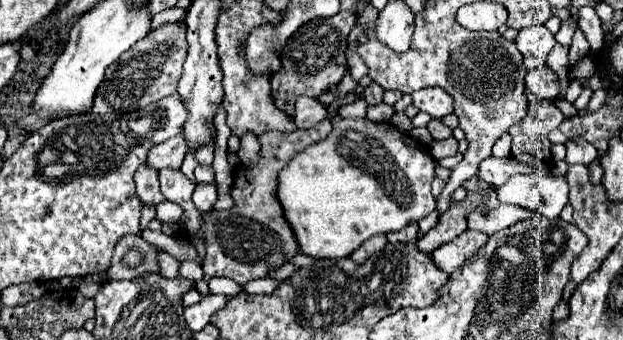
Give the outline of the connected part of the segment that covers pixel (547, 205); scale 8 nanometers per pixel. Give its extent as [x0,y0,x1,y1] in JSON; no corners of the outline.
[498,174,568,220]

